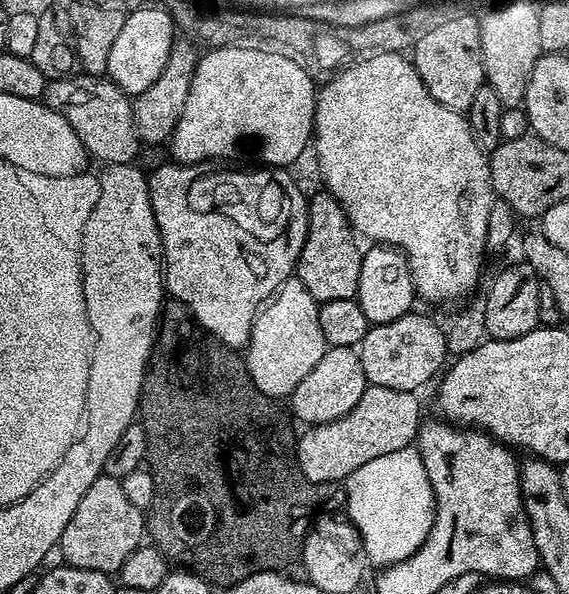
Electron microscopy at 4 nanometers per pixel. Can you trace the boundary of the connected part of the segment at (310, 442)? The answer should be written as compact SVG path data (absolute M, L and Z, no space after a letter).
M368 385L365 395L357 399L357 407L341 419L324 425L312 425L297 441L301 471L311 481L346 482L357 467L365 467L369 459L390 455L392 451L412 448L419 435L418 392L393 391L393 387Z

